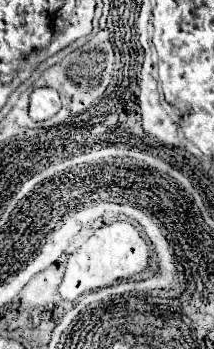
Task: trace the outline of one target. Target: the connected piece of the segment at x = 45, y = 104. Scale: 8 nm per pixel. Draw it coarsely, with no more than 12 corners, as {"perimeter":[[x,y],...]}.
{"perimeter":[[34,89],[30,95],[30,117],[46,121],[60,111],[54,89]]}

